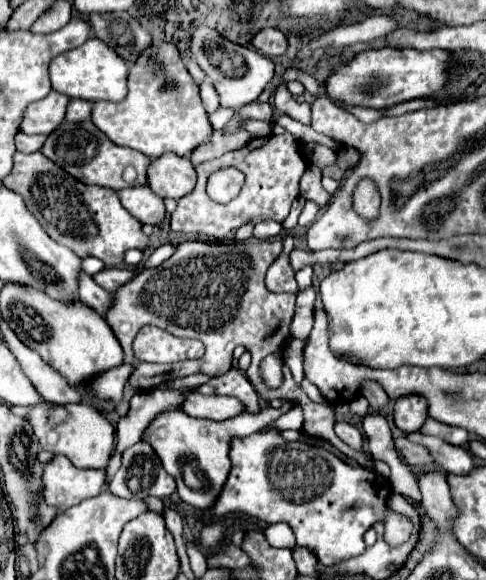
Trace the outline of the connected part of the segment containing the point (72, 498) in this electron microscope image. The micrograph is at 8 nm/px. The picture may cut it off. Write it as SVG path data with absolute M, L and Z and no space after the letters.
M54 455L42 473L42 499L46 505L64 511L80 505L88 497L102 493L106 485L104 469L78 469L64 455Z

